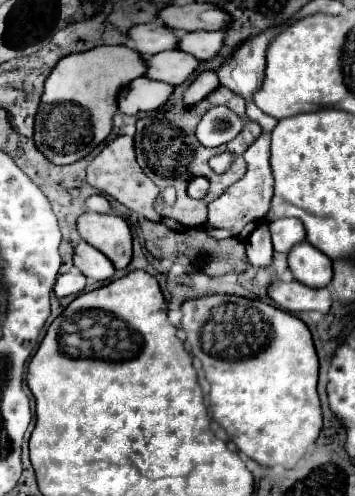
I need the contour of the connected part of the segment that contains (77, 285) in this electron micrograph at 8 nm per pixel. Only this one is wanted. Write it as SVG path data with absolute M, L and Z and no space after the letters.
M70 271L70 273L64 273L56 279L56 285L54 285L54 293L58 297L68 297L68 295L76 295L80 293L82 289L86 287L86 277L78 271Z

